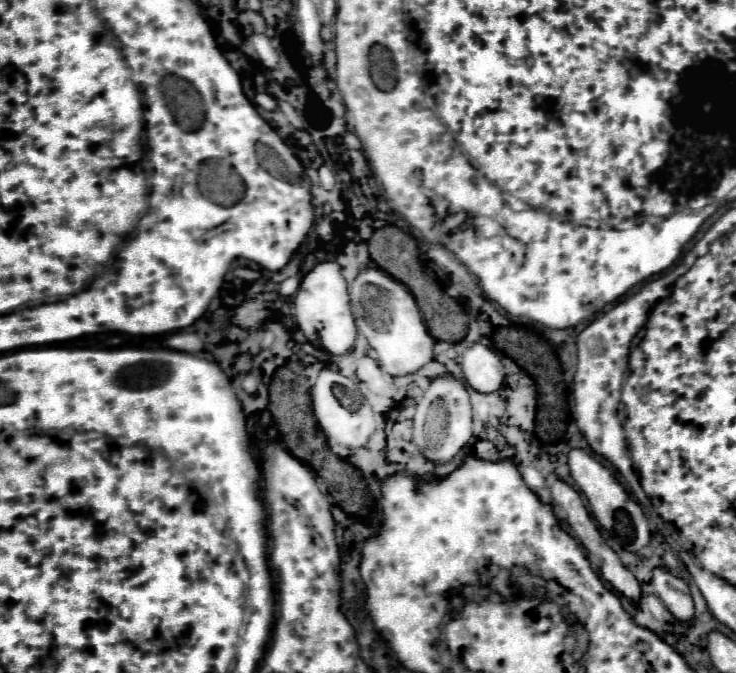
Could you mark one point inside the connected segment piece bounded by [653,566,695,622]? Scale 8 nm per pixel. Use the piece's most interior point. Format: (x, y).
(673, 591)

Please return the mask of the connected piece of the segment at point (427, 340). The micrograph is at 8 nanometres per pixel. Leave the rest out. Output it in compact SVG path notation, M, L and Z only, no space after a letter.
M379 266L363 268L349 290L357 330L369 340L381 368L391 376L405 376L433 360L435 340L429 336L413 294Z

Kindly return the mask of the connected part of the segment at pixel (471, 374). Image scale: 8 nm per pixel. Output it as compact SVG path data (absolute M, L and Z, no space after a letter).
M473 344L467 348L461 358L461 366L465 372L465 382L477 392L495 392L503 384L505 368L499 352L485 344Z

